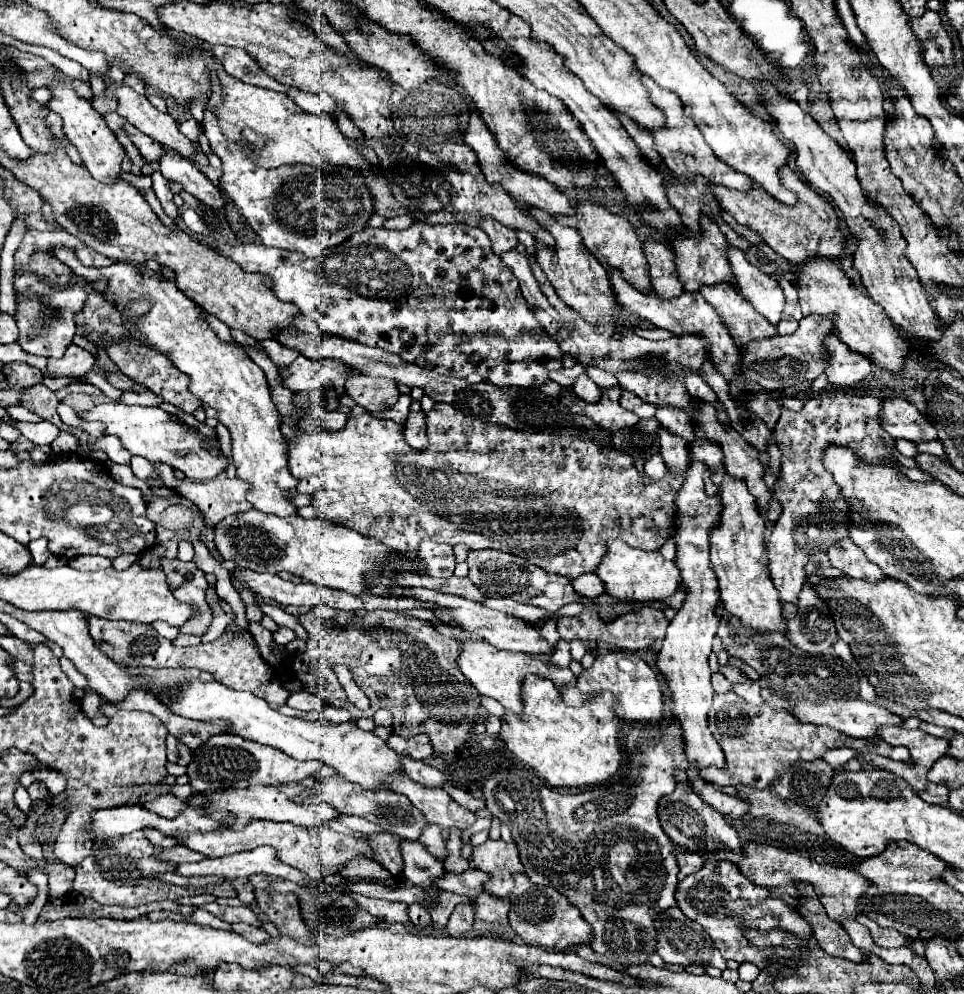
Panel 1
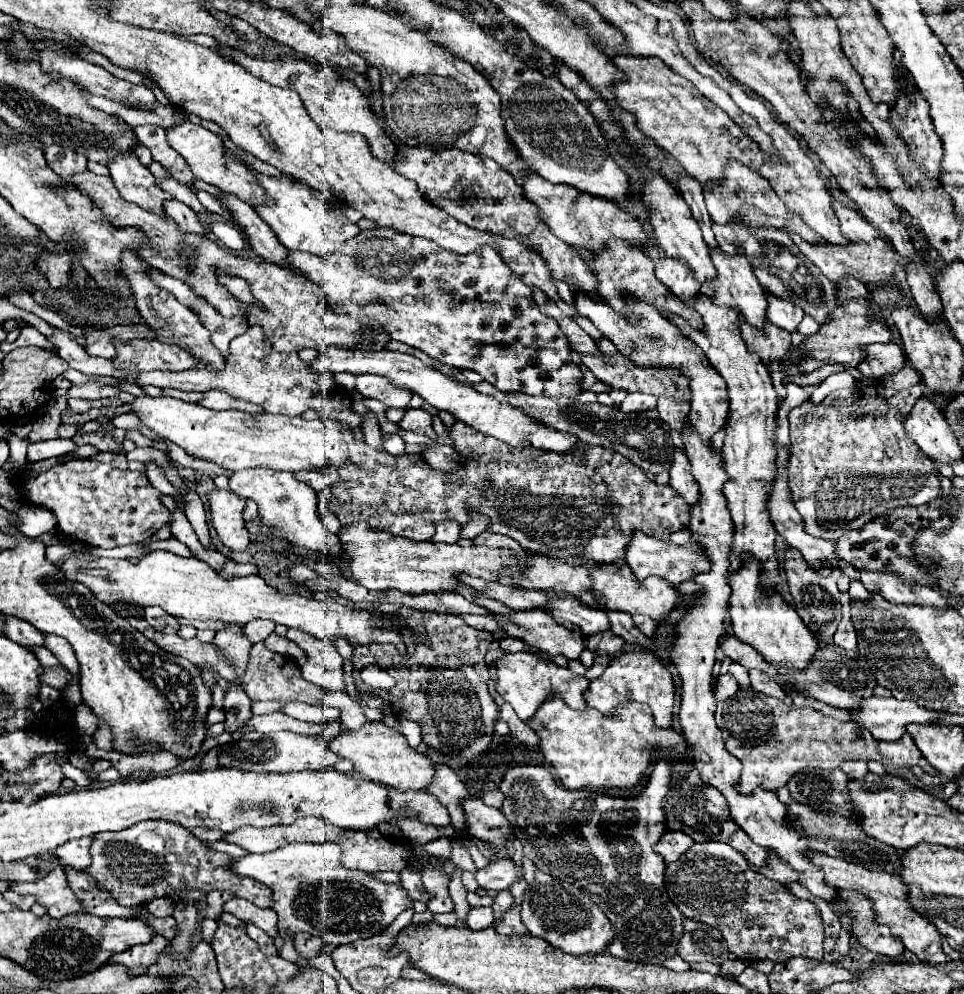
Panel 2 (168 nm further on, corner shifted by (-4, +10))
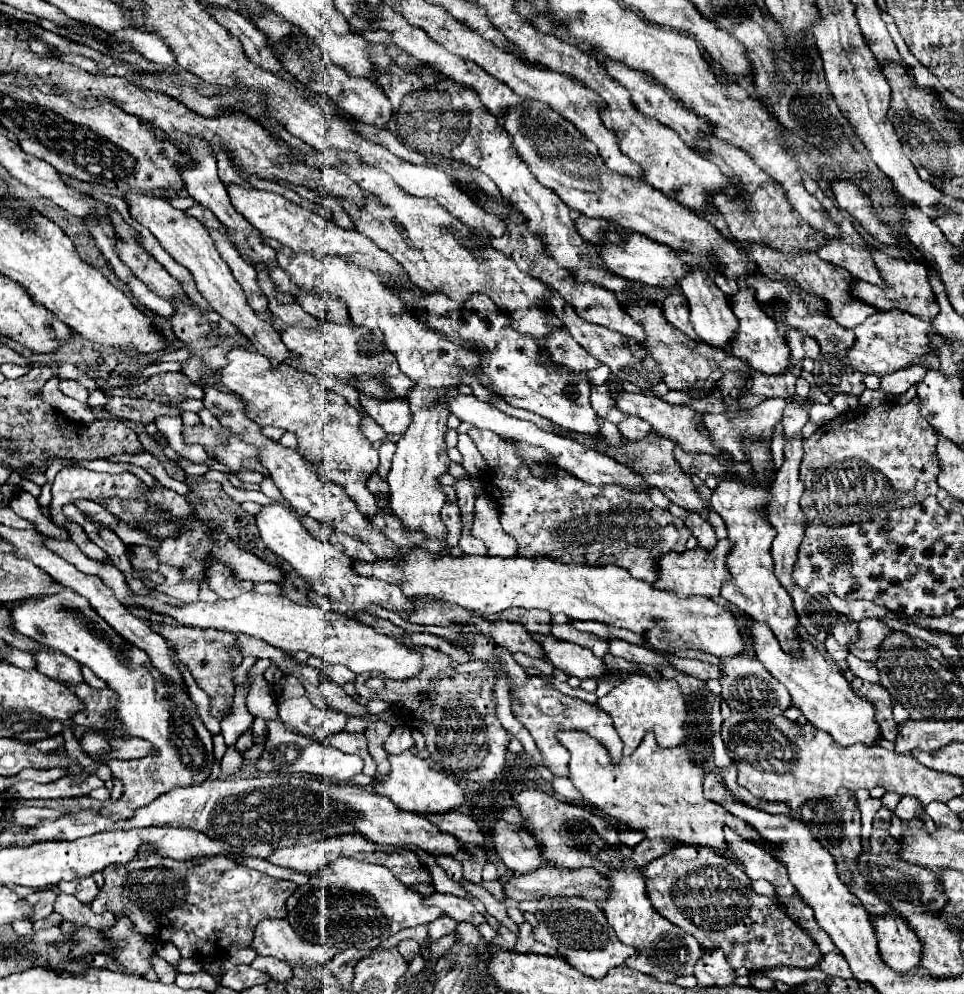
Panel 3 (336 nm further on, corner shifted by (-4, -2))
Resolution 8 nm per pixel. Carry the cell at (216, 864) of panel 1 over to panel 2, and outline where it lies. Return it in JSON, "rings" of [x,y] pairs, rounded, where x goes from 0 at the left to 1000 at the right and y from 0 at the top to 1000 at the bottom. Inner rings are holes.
{"rings":[[[348,847],[300,849],[275,859],[256,859],[244,865],[242,875],[273,887],[283,895],[283,913],[289,920],[287,932],[296,946],[291,964],[300,968],[308,966],[308,958],[302,956],[302,940],[327,940],[335,944],[337,950],[350,954],[397,938],[418,915],[428,913],[428,905],[418,891],[391,885],[383,877],[358,873],[354,869],[354,853]]]}

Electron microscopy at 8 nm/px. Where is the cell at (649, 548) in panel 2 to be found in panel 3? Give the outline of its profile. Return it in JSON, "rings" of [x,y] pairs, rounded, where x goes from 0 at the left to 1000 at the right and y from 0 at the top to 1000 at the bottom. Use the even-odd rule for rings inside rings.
{"rings":[[[746,543],[740,553],[719,551],[711,553],[706,557],[690,557],[682,563],[682,584],[675,588],[684,594],[700,594],[709,600],[744,600],[748,594],[748,588],[756,581],[756,575],[752,571],[752,561],[756,557],[758,549],[756,543]]]}

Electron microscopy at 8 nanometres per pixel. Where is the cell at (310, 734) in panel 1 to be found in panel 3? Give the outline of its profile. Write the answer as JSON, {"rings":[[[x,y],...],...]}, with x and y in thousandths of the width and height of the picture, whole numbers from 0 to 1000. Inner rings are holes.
{"rings":[[[424,755],[416,759],[404,759],[404,769],[406,769],[406,775],[397,781],[397,785],[387,787],[387,795],[395,801],[406,803],[418,815],[433,817],[433,819],[447,819],[447,817],[466,817],[482,809],[480,795],[474,787],[449,775],[439,763],[426,759]]]}

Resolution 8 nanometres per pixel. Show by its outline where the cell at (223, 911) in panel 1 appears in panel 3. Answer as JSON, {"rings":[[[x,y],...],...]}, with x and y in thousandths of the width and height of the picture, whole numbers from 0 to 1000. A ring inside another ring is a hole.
{"rings":[[[273,926],[265,932],[262,954],[271,962],[283,962],[304,970],[339,970],[350,956],[345,952],[325,952],[312,948],[298,926]]]}

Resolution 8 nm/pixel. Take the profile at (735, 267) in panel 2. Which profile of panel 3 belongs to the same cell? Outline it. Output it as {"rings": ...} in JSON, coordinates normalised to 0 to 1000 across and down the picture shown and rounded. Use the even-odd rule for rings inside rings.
{"rings":[[[777,288],[767,292],[758,300],[760,316],[767,322],[765,338],[760,340],[760,356],[773,362],[781,372],[789,372],[794,376],[808,376],[818,368],[818,350],[814,348],[814,340],[806,334],[806,324],[791,312],[791,308],[783,300],[783,292]]]}

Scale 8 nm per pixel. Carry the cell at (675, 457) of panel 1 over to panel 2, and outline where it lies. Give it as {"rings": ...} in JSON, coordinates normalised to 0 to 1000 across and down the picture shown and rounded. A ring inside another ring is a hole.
{"rings":[[[700,453],[700,463],[694,477],[696,477],[696,491],[706,501],[711,501],[715,509],[723,509],[723,501],[727,501],[727,497],[723,493],[723,485],[717,477],[717,467],[709,453]]]}

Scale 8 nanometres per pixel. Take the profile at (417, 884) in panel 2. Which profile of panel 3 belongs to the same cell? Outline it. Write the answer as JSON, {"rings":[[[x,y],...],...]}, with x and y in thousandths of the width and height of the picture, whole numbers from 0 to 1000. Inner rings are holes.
{"rings":[[[449,897],[445,901],[439,901],[439,909],[453,911],[455,915],[462,915],[462,920],[466,920],[468,924],[472,924],[474,928],[491,928],[493,932],[503,928],[503,924],[493,918],[489,905],[484,905],[484,903],[474,903],[470,899]]]}

